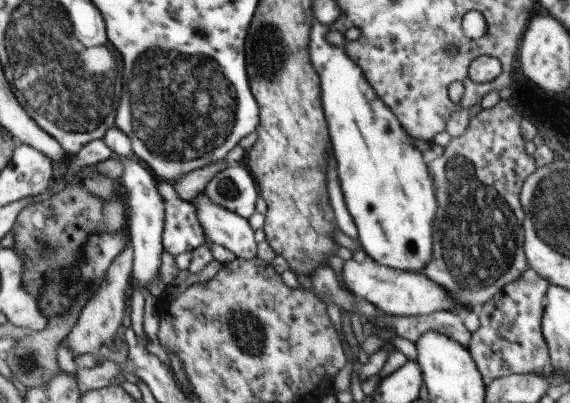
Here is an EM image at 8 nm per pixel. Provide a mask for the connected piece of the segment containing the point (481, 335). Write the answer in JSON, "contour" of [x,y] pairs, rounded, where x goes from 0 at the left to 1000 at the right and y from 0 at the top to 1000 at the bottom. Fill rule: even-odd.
{"contour":[[[925,663],[923,672],[904,700],[884,710],[877,727],[865,732],[860,747],[837,764],[842,811],[826,826],[821,871],[825,871],[825,881],[828,881],[828,891],[832,891],[839,921],[849,940],[867,943],[898,928],[968,931],[970,916],[968,901],[965,901],[961,854],[949,814],[961,710],[963,702],[958,692],[951,692],[940,672]]]}

